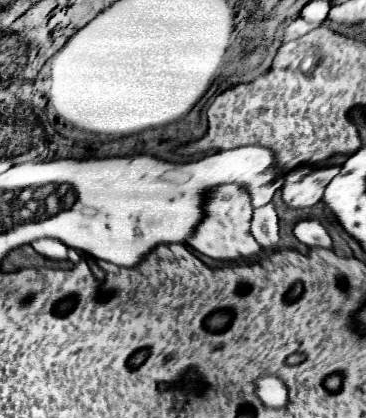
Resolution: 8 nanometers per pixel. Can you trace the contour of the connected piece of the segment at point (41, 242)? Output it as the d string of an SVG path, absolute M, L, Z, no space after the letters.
M37 239L31 245L39 255L43 255L47 259L53 259L53 261L67 259L67 247L59 239Z

